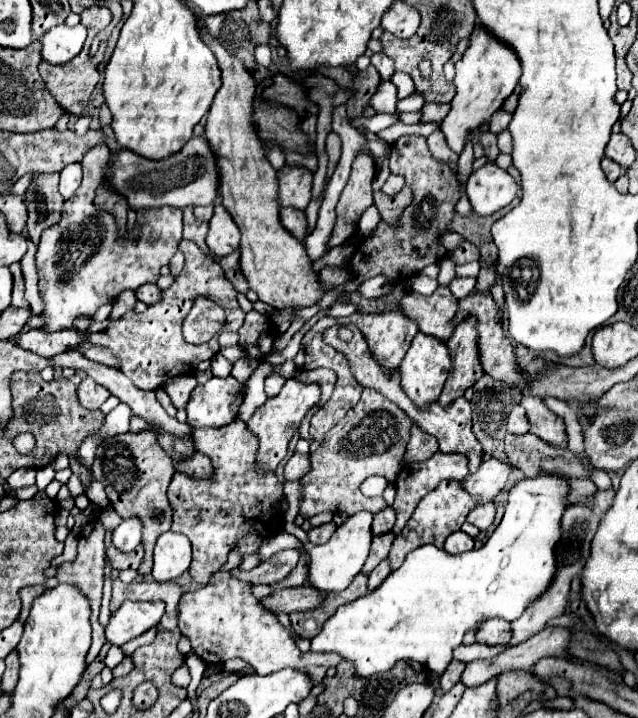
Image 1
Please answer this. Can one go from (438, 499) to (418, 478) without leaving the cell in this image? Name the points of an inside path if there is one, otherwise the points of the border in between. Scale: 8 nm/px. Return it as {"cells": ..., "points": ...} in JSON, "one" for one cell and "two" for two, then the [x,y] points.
{"cells":"two","points":[[407,524],[420,501],[426,495],[429,495],[429,492],[436,490],[443,480],[451,479],[459,482]]}

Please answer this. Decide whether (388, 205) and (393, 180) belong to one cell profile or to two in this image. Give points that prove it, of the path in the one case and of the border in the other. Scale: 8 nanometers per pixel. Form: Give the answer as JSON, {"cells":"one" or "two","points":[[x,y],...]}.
{"cells":"two","points":[[382,191],[386,194],[389,194],[390,196],[393,196],[393,194],[397,194],[397,192],[400,192],[406,185]]}

